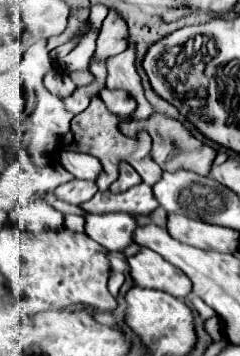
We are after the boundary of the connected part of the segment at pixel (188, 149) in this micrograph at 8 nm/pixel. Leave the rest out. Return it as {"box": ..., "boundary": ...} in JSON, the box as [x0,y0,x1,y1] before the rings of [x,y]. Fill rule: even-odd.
{"box":[121,114,217,174],"boundary":[[[153,114],[153,118],[145,120],[145,122],[123,122],[121,124],[121,132],[125,132],[127,136],[137,136],[137,132],[141,130],[147,130],[149,136],[153,138],[153,148],[151,148],[151,156],[153,160],[157,160],[157,164],[165,170],[165,172],[173,172],[173,170],[181,170],[181,168],[187,168],[187,170],[193,170],[197,174],[209,174],[211,170],[211,164],[217,156],[217,152],[207,146],[203,140],[197,140],[191,132],[185,130],[185,126],[173,118],[167,118],[163,114]]]}

